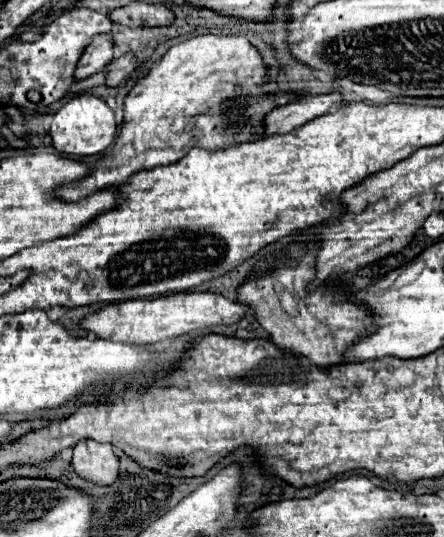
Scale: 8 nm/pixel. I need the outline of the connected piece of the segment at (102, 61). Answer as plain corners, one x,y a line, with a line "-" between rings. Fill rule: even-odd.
110,34
94,36
78,62
76,78
82,80
82,78
102,70
112,58
114,58
114,40
110,38

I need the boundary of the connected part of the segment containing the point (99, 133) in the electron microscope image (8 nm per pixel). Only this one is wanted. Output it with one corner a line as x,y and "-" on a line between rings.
78,94
72,100
68,100
52,118
50,136
52,146
62,154
74,154
74,156
92,156
104,152
114,140
116,140
118,124
114,118
114,112
108,108
108,104
92,94

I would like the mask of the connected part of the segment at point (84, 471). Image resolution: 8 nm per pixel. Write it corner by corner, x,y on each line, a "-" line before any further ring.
80,440
74,446
72,468
78,476
98,482
112,484
118,476
118,456
112,444
102,444
96,440

